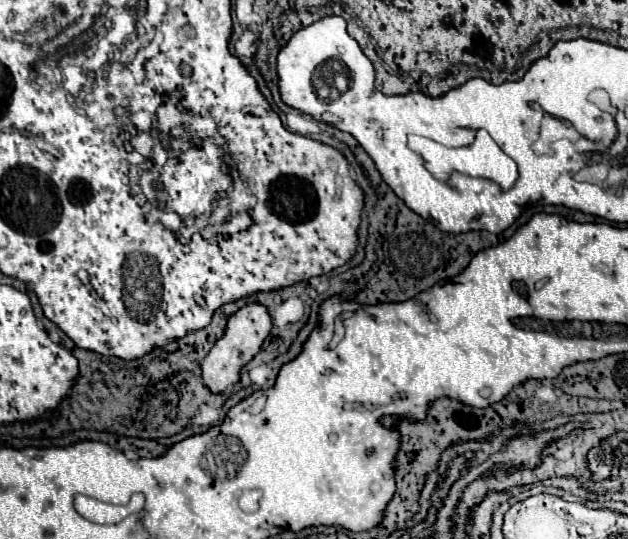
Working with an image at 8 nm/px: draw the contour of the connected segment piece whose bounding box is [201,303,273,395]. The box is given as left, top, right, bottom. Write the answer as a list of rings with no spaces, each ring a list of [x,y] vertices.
[[[251,303],[251,305],[243,307],[243,309],[239,309],[237,313],[233,313],[229,317],[229,321],[227,321],[225,335],[215,343],[215,347],[209,351],[209,355],[201,363],[205,387],[211,393],[221,395],[225,389],[239,383],[241,381],[241,369],[261,351],[261,345],[263,345],[265,337],[269,335],[271,327],[273,327],[271,317],[269,317],[267,309],[263,305],[259,305],[259,303]]]

